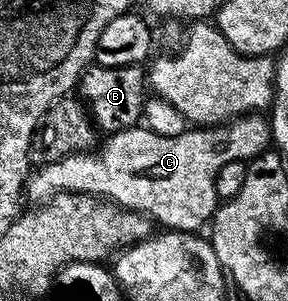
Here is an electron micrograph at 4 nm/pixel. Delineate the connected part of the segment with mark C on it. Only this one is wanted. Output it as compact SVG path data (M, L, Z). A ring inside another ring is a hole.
M261 114L237 116L226 124L193 126L188 130L178 136L164 136L138 126L106 135L102 148L97 146L42 163L41 169L30 175L24 195L33 202L44 202L54 192L82 192L141 212L162 229L200 233L219 207L216 194L219 170L227 163L248 162L266 151L271 133L268 119Z

